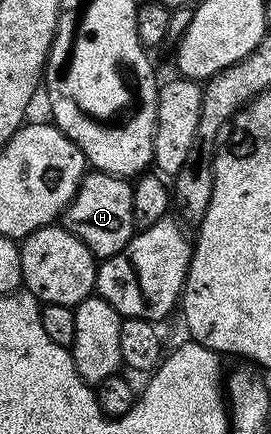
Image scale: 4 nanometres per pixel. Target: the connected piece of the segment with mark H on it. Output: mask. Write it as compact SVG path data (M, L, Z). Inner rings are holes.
M87 172L82 185L70 200L70 206L62 214L60 221L68 231L72 231L91 250L95 258L105 259L116 256L136 232L136 189L129 180L112 177L109 173Z

